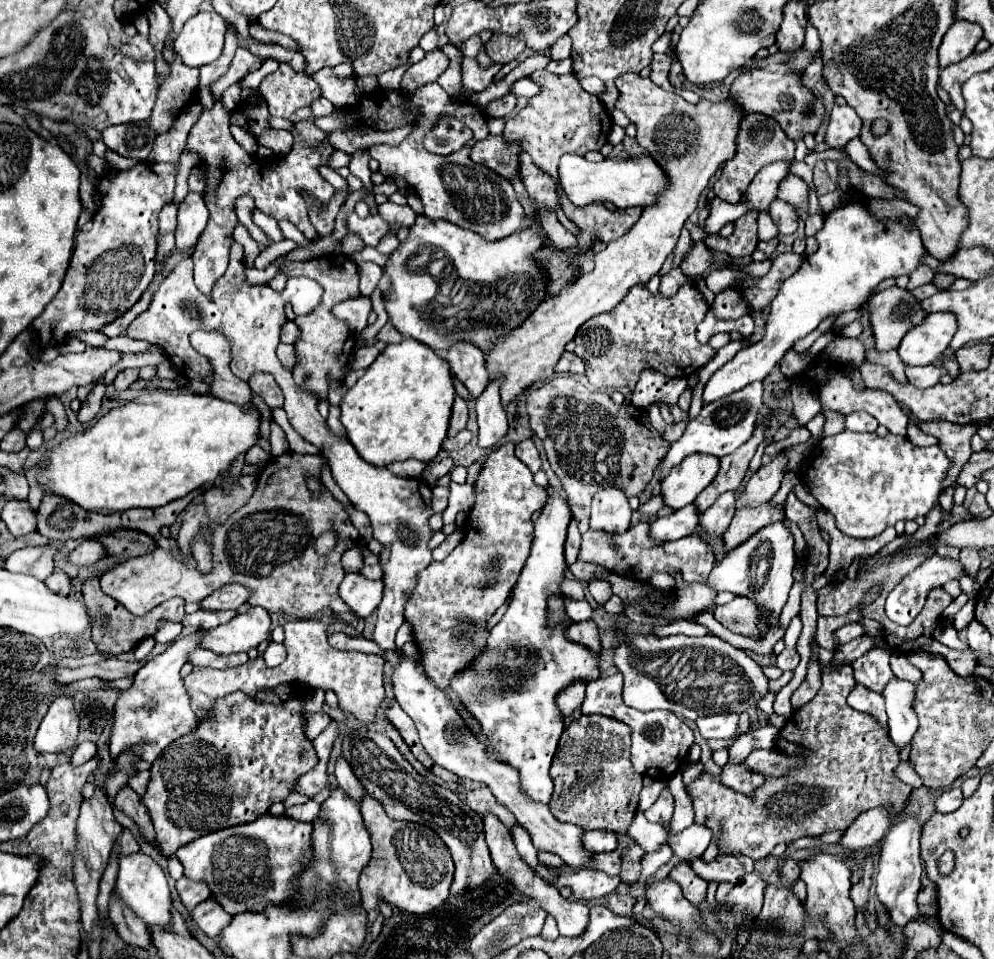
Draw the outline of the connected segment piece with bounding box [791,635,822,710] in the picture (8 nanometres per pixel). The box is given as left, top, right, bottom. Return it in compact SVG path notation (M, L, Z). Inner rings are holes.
M814 635L811 640L811 662L809 662L807 678L805 678L805 682L793 692L793 696L791 696L791 704L793 704L795 710L799 710L803 704L807 704L807 702L813 699L822 685L821 666L819 666L820 662L817 652L813 648L813 644L815 643L816 640Z

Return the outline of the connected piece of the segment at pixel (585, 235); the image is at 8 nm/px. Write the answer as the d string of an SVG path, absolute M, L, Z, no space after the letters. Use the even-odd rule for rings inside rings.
M558 190L559 201L567 218L573 220L583 232L577 236L579 240L579 248L589 248L593 244L593 236L597 236L603 244L621 238L623 234L627 234L633 224L639 220L639 216L643 208L637 206L627 208L624 210L617 210L617 212L609 212L603 204L593 202L587 204L585 208L575 206L563 192Z

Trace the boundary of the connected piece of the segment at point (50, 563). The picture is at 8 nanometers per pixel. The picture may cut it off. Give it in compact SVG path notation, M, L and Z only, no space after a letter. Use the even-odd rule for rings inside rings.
M47 544L47 546L29 546L23 550L15 550L7 562L5 568L19 574L31 574L39 580L45 580L57 562L57 556L61 552L61 544Z

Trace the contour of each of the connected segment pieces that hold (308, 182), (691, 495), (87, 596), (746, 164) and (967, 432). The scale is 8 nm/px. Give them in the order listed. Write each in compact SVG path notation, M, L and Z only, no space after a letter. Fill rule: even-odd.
M239 48L229 72L219 78L215 84L211 84L215 106L213 110L203 110L197 124L191 128L187 138L187 152L199 154L199 168L205 172L205 204L209 208L209 222L205 230L201 232L197 246L193 248L193 262L195 262L195 284L203 294L209 294L213 284L219 280L219 276L225 272L229 262L229 248L233 246L233 230L239 224L235 202L239 196L251 196L255 200L255 206L265 212L267 216L273 216L275 220L287 220L295 224L305 236L313 241L317 239L314 235L311 222L309 222L309 208L307 200L301 192L309 192L319 204L329 204L329 200L335 196L335 188L317 174L317 166L329 166L329 158L335 152L335 148L323 140L315 146L309 146L307 142L295 142L289 154L283 156L271 156L271 158L259 158L257 154L245 154L245 150L235 142L229 130L229 112L223 110L219 98L221 94L241 82L249 72L259 70L263 64L261 56L251 54L245 48Z
M691 454L679 466L673 466L661 482L661 494L667 506L679 510L691 504L719 472L721 460L711 454Z
M93 576L93 578L89 578L87 582L83 582L83 600L85 600L87 606L91 608L91 612L103 610L103 612L109 616L109 628L95 628L95 630L93 630L93 642L95 642L95 646L99 648L99 652L109 654L109 656L115 656L115 654L133 650L139 640L143 640L143 638L155 634L155 630L157 630L157 626L159 626L161 620L165 620L165 618L169 620L169 618L171 618L173 622L181 622L183 616L185 616L185 610L183 610L185 602L183 602L179 596L175 596L175 598L171 598L171 600L159 604L157 608L153 608L153 610L147 612L145 616L133 616L133 614L131 614L123 604L119 604L115 598L111 598L111 596L107 596L107 594L101 592L99 576Z
M759 112L747 114L743 124L741 124L739 136L737 136L737 154L723 164L723 174L713 186L715 196L725 200L725 202L739 202L743 192L751 184L753 176L763 166L767 166L767 164L771 164L775 160L791 162L793 160L793 152L795 152L795 142L785 136L785 132L779 128L779 124L775 120L771 120L771 118L767 118L767 116L759 114Z
M913 414L908 415L909 420L919 426L925 434L931 434L939 440L939 448L951 458L954 468L949 469L947 478L943 481L945 488L954 485L962 466L969 460L971 450L971 436L977 432L975 424L953 424L947 420L937 422L921 422Z

